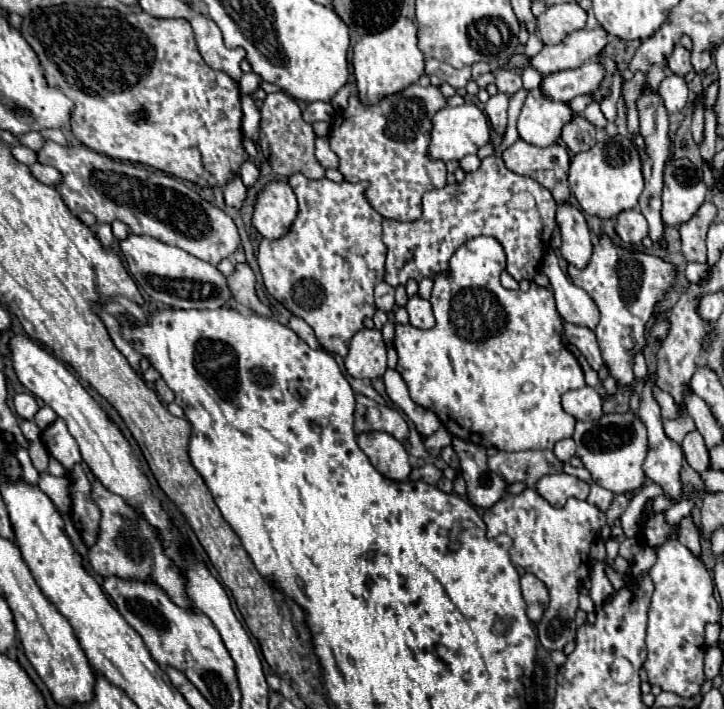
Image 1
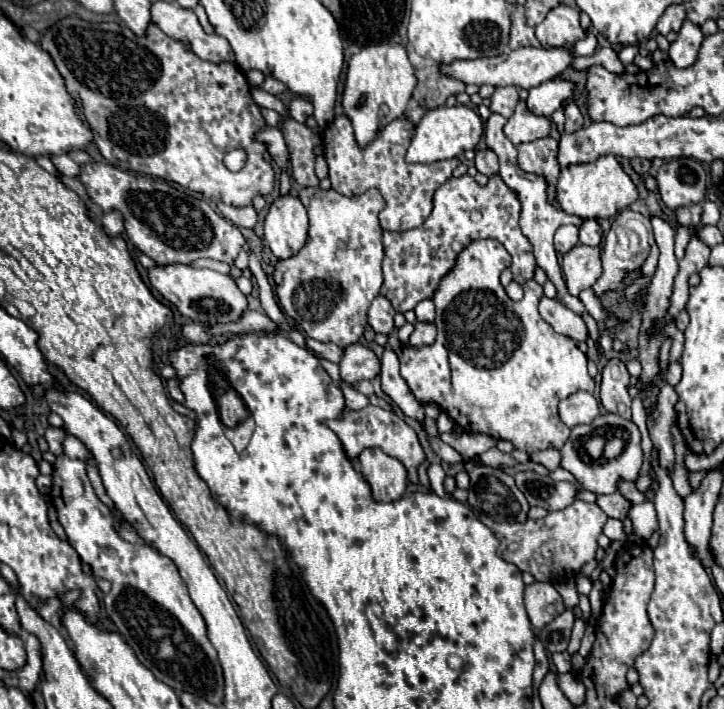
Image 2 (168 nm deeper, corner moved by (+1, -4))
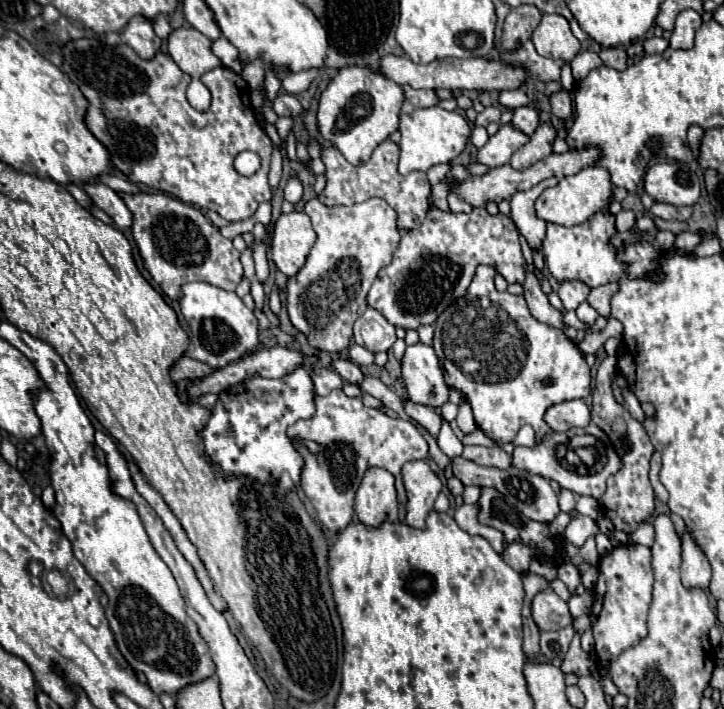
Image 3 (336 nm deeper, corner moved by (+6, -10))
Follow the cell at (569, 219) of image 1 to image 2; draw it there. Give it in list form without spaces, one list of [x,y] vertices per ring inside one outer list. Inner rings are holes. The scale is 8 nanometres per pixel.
[[[578,245],[574,253],[566,253],[562,269],[564,269],[564,281],[566,281],[568,293],[578,297],[580,291],[590,289],[602,275],[600,249]]]

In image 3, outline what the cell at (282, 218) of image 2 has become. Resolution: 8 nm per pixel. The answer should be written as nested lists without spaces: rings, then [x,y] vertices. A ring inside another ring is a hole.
[[[295,209],[291,213],[281,213],[273,225],[273,239],[271,239],[271,259],[277,269],[293,277],[305,263],[309,249],[315,243],[315,231],[311,227],[309,217]]]

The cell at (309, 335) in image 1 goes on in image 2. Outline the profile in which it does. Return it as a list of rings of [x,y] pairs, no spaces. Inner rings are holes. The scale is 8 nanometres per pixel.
[[[306,337],[306,339],[308,339],[308,347],[312,347],[318,355],[322,355],[324,359],[328,359],[332,363],[340,363],[340,359],[344,355],[344,349],[342,347],[338,347],[334,343],[320,343],[320,341],[314,341],[310,337]]]

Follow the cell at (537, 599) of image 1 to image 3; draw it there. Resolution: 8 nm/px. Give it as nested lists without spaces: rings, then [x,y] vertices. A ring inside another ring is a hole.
[[[541,591],[533,597],[533,621],[541,631],[557,631],[571,625],[567,603],[555,591]]]

